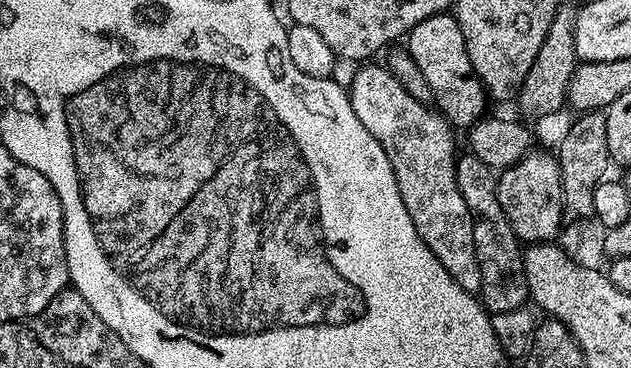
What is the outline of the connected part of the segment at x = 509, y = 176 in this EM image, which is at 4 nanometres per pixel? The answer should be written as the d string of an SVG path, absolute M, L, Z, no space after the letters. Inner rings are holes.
M528 152L516 165L498 174L501 211L509 219L516 237L523 243L551 243L564 227L563 192L559 163L547 153Z

